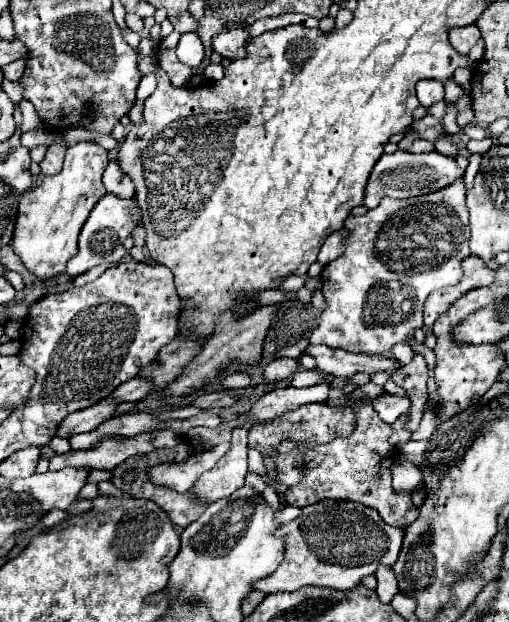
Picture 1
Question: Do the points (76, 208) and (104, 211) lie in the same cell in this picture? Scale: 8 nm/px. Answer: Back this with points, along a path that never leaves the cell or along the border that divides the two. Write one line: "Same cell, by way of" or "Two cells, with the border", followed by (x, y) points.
Two cells, with the border (65, 273), (68, 261), (78, 254), (79, 234), (84, 223), (88, 220), (96, 203), (99, 203), (100, 199), (103, 199), (107, 193)

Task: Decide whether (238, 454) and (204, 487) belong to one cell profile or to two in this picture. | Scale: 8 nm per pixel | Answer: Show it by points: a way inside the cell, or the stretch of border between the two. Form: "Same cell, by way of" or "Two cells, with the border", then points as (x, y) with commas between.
Same cell, by way of (222, 471)

